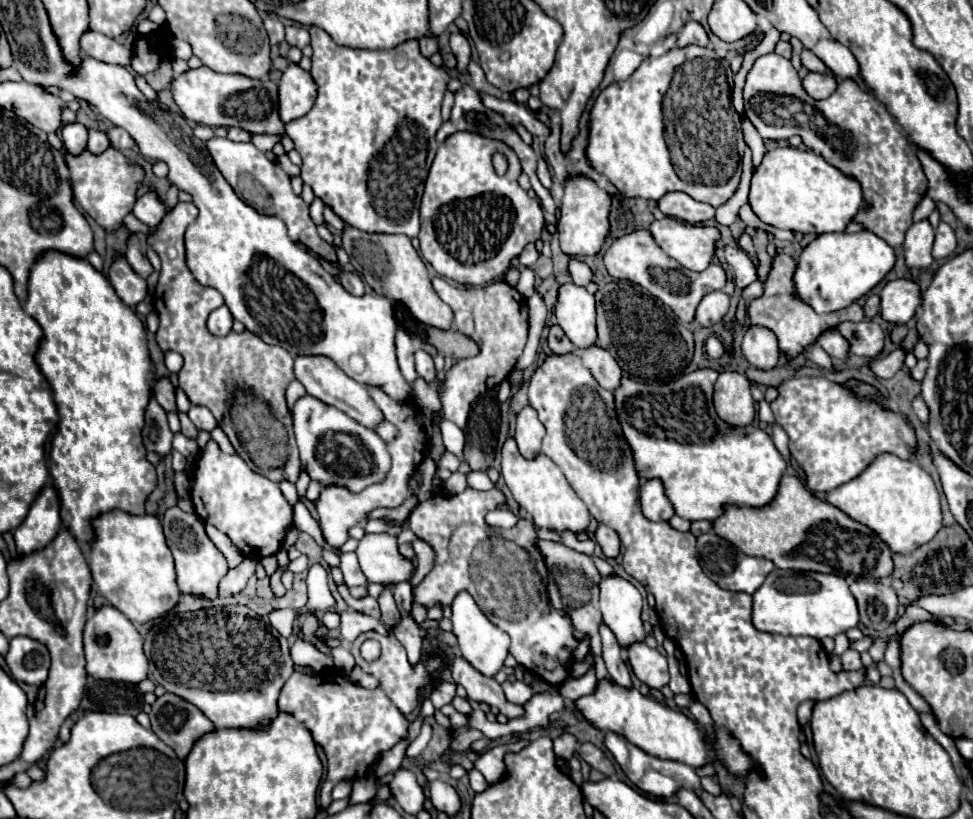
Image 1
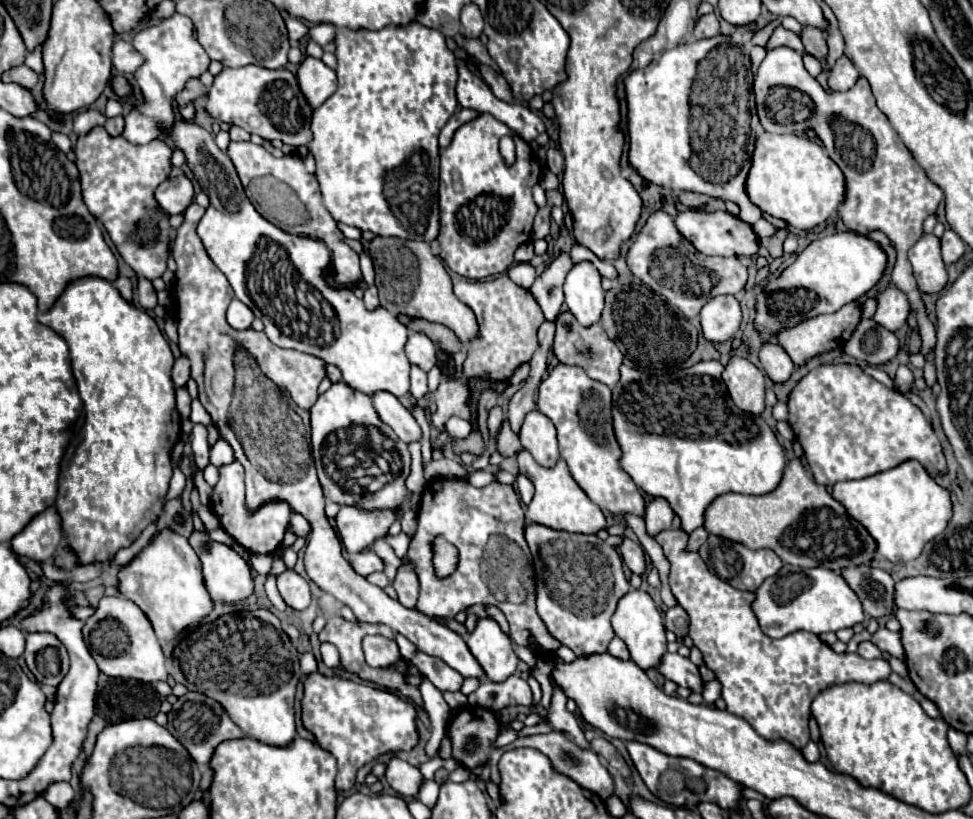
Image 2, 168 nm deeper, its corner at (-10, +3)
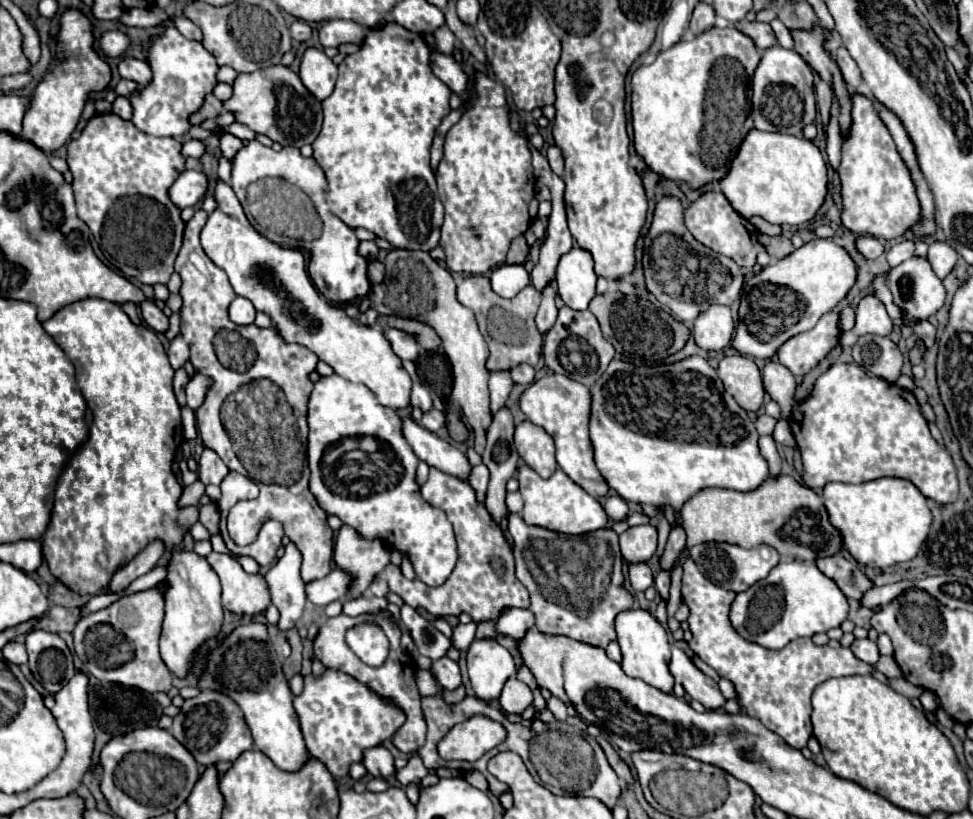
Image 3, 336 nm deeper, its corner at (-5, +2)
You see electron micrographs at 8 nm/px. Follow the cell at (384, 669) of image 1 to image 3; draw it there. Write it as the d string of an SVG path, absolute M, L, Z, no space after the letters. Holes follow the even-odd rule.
M361 624L347 630L347 646L367 664L367 666L381 666L387 660L389 640L385 632L377 624Z

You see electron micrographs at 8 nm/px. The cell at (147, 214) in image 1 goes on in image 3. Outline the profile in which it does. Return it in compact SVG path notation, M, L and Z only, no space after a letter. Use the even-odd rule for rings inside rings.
M185 170L171 186L169 196L171 202L177 208L187 208L187 206L197 206L199 200L203 200L205 192L209 188L209 180L203 172L199 170Z

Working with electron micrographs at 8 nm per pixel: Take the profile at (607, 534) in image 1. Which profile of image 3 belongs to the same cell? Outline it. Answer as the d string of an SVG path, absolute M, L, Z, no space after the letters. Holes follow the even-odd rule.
M647 564L629 566L629 580L631 580L631 586L633 586L637 592L645 592L649 586L653 586L651 568L649 568Z

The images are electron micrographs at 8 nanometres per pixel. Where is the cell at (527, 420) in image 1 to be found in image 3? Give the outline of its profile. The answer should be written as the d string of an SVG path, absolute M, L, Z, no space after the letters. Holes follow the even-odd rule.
M529 420L515 428L515 446L521 460L541 478L549 478L557 470L555 446L551 436Z

